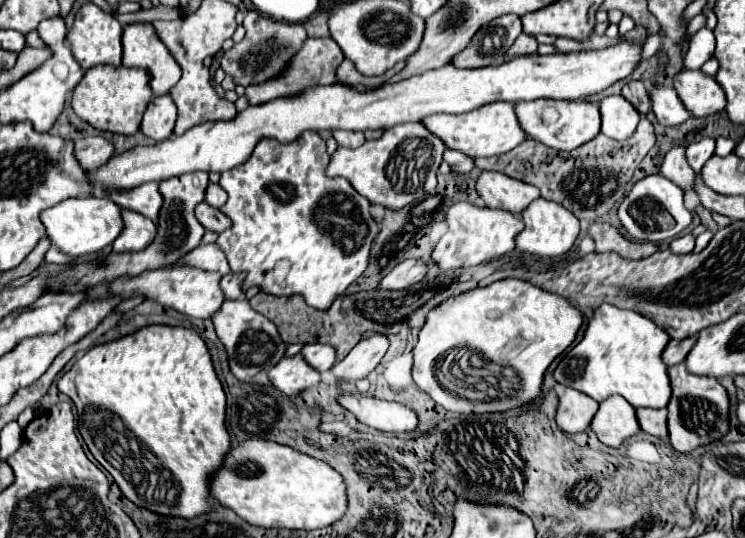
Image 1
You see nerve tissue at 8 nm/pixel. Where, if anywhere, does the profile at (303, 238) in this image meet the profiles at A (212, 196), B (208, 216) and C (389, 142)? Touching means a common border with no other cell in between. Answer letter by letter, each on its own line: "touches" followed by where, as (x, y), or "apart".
A: touches (226, 192)
B: touches (230, 220)
C: touches (347, 181)

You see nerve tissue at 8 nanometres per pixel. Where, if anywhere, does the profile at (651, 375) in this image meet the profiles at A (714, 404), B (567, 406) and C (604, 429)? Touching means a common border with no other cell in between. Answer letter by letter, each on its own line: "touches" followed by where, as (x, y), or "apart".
A: touches (670, 386)
B: touches (582, 392)
C: touches (619, 395)

